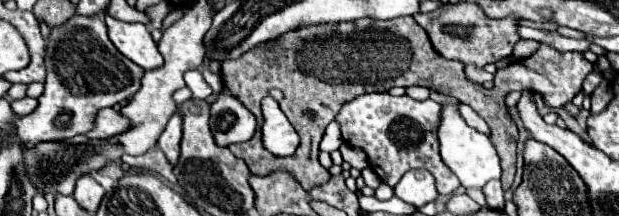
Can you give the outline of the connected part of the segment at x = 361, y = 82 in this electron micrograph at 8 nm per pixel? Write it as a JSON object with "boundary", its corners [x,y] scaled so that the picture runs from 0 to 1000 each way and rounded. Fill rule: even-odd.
{"boundary":[[[643,79],[630,97],[565,97],[553,116],[517,116],[478,134],[475,153],[459,153],[449,190],[433,190],[430,208],[417,208],[404,245],[394,245],[384,282],[359,292],[359,375],[372,403],[372,421],[391,458],[401,505],[417,551],[414,625],[388,671],[372,671],[368,690],[394,736],[410,810],[436,810],[443,792],[468,801],[491,875],[504,875],[511,856],[523,856],[536,810],[514,745],[514,671],[523,634],[527,579],[546,532],[549,495],[585,440],[585,431],[611,431],[627,421],[630,403],[662,403],[682,394],[704,412],[711,431],[724,431],[743,477],[759,486],[792,588],[792,644],[808,718],[811,764],[811,866],[814,884],[827,866],[834,801],[834,644],[837,597],[827,569],[814,449],[824,412],[856,412],[863,431],[876,431],[882,486],[905,495],[927,458],[927,440],[940,412],[943,356],[960,319],[956,292],[943,273],[934,236],[901,236],[885,208],[872,204],[869,236],[843,282],[824,292],[817,319],[805,319],[798,412],[782,412],[753,375],[750,301],[743,282],[724,282],[711,264],[679,116],[666,79]],[[853,310],[866,310],[866,338],[853,347]],[[436,412],[449,412],[456,458],[449,486],[456,523],[465,542],[478,616],[485,625],[485,671],[472,727],[439,718],[423,671],[423,505],[420,468],[433,449]],[[491,505],[507,523],[507,551],[498,560],[491,542]]]}

